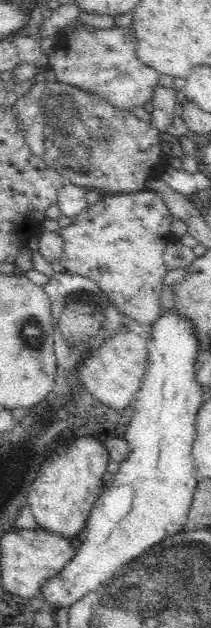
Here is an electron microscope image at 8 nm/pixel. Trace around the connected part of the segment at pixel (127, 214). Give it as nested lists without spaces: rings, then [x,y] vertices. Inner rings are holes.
[[[146,189],[137,192],[103,195],[100,201],[86,206],[67,227],[60,228],[60,236],[64,240],[60,257],[64,269],[72,273],[89,277],[95,281],[110,302],[131,324],[151,326],[162,314],[160,293],[162,280],[168,271],[163,260],[164,250],[169,244],[165,235],[170,234],[173,217],[164,200],[156,193]]]

